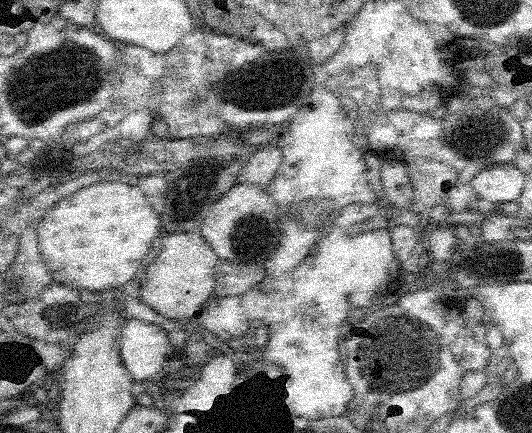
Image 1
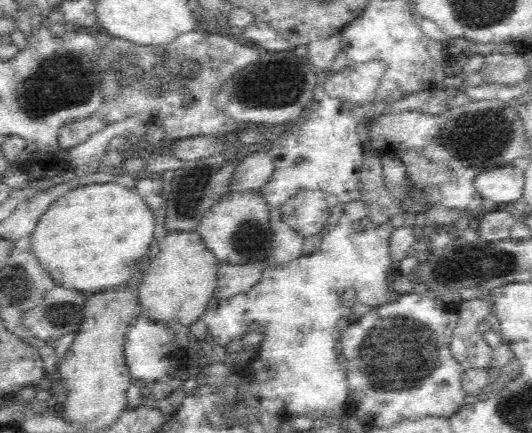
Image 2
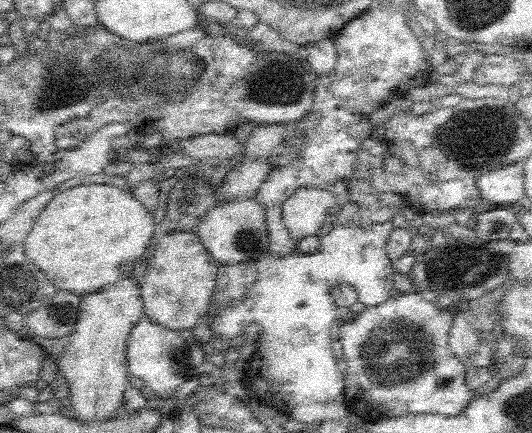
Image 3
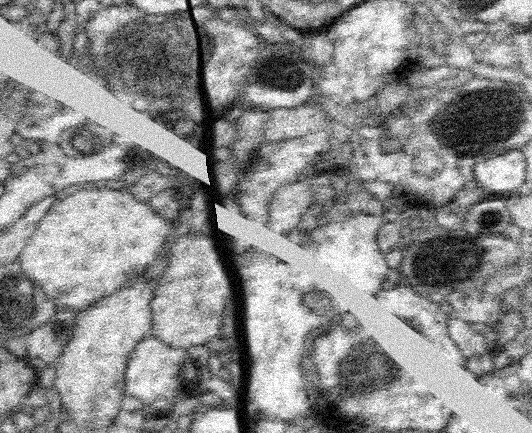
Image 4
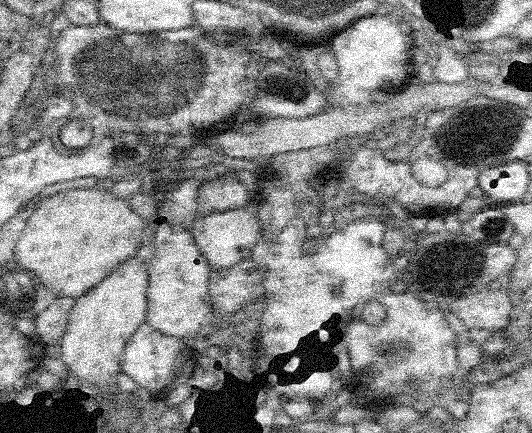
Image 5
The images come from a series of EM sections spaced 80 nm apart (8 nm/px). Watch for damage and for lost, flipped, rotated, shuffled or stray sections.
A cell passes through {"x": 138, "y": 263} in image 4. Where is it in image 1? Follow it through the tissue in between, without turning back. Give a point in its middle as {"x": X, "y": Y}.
{"x": 93, "y": 240}

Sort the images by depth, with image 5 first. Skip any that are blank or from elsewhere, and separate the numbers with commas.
5, 4, 3, 2, 1

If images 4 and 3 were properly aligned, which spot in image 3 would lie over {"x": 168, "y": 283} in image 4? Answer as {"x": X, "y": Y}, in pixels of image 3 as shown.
{"x": 156, "y": 274}

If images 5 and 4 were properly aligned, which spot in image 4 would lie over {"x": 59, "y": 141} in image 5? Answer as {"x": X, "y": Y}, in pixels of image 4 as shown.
{"x": 68, "y": 146}

